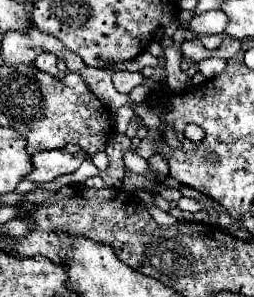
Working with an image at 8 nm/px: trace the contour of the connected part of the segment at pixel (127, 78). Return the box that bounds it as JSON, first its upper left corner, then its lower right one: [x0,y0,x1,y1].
[112,71,146,93]

